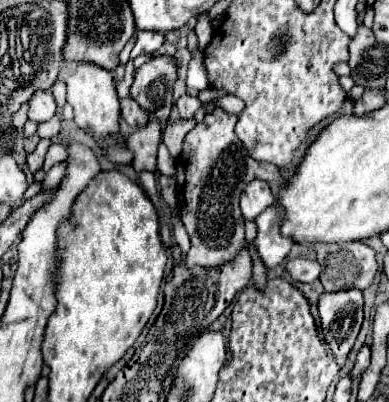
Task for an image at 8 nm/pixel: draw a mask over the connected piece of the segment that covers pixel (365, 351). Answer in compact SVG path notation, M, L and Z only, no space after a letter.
M364 346L362 350L360 350L360 354L358 354L358 360L356 360L356 366L352 368L352 372L350 372L350 376L356 380L366 368L368 368L368 364L370 364L370 348L368 346Z

